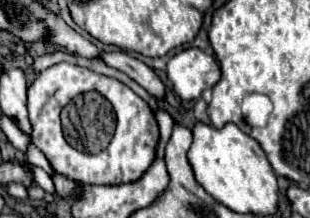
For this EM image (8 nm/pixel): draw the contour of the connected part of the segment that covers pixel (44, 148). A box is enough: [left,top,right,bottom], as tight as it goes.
[27,64,159,184]

